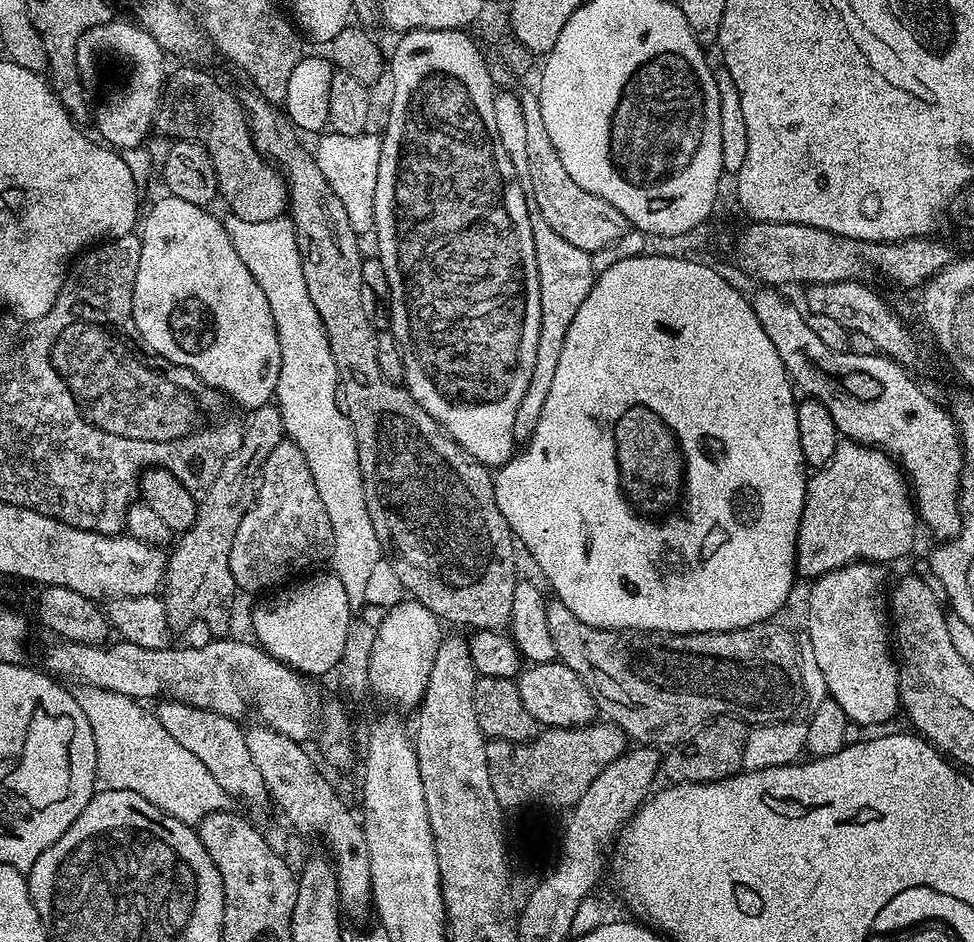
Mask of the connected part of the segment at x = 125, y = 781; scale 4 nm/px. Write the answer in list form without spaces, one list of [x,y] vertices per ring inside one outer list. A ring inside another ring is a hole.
[[[83,682],[75,687],[70,695],[74,703],[82,706],[92,727],[96,774],[104,788],[142,794],[142,798],[158,806],[158,810],[193,826],[199,825],[211,812],[222,812],[229,807],[230,797],[218,782],[214,782],[214,774],[210,774],[186,746],[170,736],[159,715],[152,713],[151,716],[141,701],[114,690]]]

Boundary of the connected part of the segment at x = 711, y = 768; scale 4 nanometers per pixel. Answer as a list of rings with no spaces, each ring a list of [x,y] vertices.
[[[718,716],[707,721],[687,740],[671,745],[663,753],[663,779],[672,784],[709,784],[736,775],[744,768],[749,731],[749,725],[738,716]]]

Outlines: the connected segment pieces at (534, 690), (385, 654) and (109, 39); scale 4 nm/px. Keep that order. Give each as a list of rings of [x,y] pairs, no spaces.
[[[559,659],[541,664],[528,664],[515,677],[518,698],[522,698],[522,706],[530,710],[537,725],[549,728],[582,728],[597,719],[598,709],[590,690],[586,690],[586,682],[570,670],[570,666],[560,663]]]
[[[405,598],[401,604],[389,608],[385,620],[377,625],[367,687],[380,696],[388,696],[392,704],[401,704],[404,708],[419,705],[430,678],[430,666],[434,666],[434,654],[440,649],[440,627],[438,617],[417,600]]]
[[[116,23],[99,24],[82,36],[76,47],[76,67],[85,85],[92,84],[102,92],[101,104],[96,108],[99,139],[123,150],[141,147],[148,131],[153,131],[166,83],[166,54],[139,24]]]

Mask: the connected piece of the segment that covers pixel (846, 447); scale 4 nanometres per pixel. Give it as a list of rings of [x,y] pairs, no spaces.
[[[847,438],[841,439],[839,446],[836,447],[834,454],[830,457],[830,462],[826,462],[821,468],[815,469],[808,476],[808,489],[804,495],[804,509],[802,510],[800,529],[796,539],[796,571],[801,577],[815,578],[824,576],[827,572],[844,568],[848,564],[871,562],[881,566],[888,566],[891,560],[900,560],[911,550],[912,543],[916,540],[916,528],[918,529],[918,512],[914,507],[913,497],[910,495],[910,485],[903,471],[898,467],[897,461],[881,449],[870,448],[866,444],[858,444],[855,440]]]

